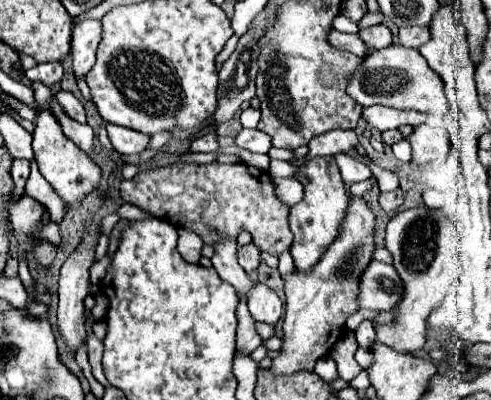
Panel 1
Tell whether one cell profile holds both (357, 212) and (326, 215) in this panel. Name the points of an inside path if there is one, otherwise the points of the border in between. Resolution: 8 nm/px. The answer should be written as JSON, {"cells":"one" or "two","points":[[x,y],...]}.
{"cells":"two","points":[[295,270],[311,271],[314,265],[320,261],[322,255],[330,248],[330,245],[338,238],[346,218],[350,197]]}

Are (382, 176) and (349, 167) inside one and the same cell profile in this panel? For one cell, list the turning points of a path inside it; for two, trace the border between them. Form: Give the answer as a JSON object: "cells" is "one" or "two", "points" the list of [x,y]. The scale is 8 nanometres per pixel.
{"cells":"two","points":[[347,153],[351,157],[354,157],[354,159],[356,159],[357,161],[365,163],[365,165],[367,165],[367,167],[371,169],[373,178]]}

